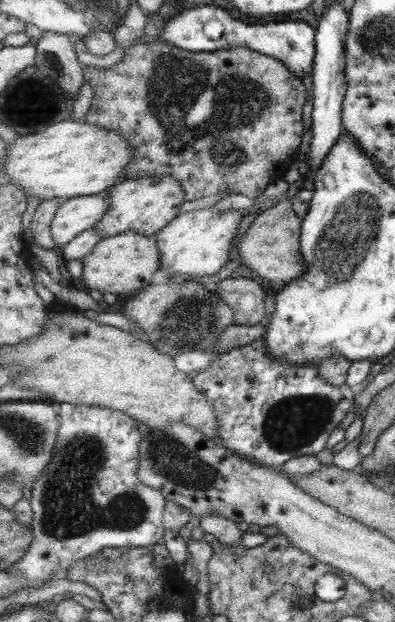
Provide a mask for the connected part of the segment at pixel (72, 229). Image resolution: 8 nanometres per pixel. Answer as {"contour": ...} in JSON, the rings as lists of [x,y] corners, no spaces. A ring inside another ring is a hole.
{"contour":[[[104,193],[62,202],[51,226],[58,247],[71,243],[82,231],[95,228],[110,206],[111,202],[106,200]]]}

